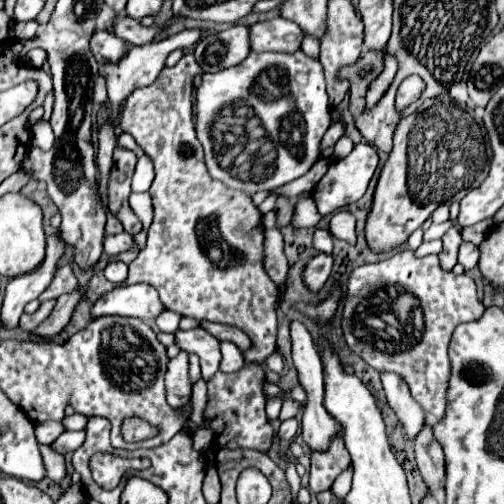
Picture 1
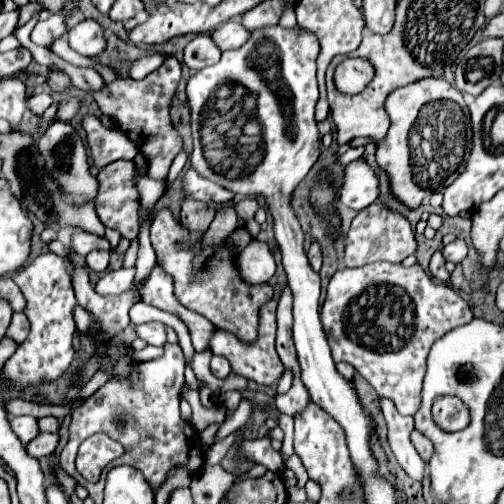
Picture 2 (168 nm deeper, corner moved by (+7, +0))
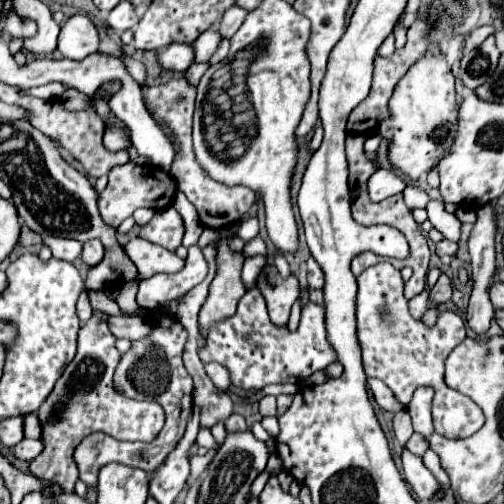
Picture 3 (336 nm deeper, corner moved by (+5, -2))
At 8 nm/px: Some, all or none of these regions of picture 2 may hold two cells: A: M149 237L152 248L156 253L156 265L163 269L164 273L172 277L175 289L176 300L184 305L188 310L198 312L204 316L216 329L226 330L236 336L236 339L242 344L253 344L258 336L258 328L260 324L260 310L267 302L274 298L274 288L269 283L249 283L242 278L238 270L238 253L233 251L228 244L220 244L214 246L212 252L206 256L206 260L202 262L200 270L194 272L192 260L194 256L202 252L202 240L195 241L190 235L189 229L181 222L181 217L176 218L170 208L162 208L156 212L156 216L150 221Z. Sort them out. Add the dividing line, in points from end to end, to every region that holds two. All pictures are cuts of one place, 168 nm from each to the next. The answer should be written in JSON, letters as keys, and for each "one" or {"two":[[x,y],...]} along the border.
{"A":"one"}

